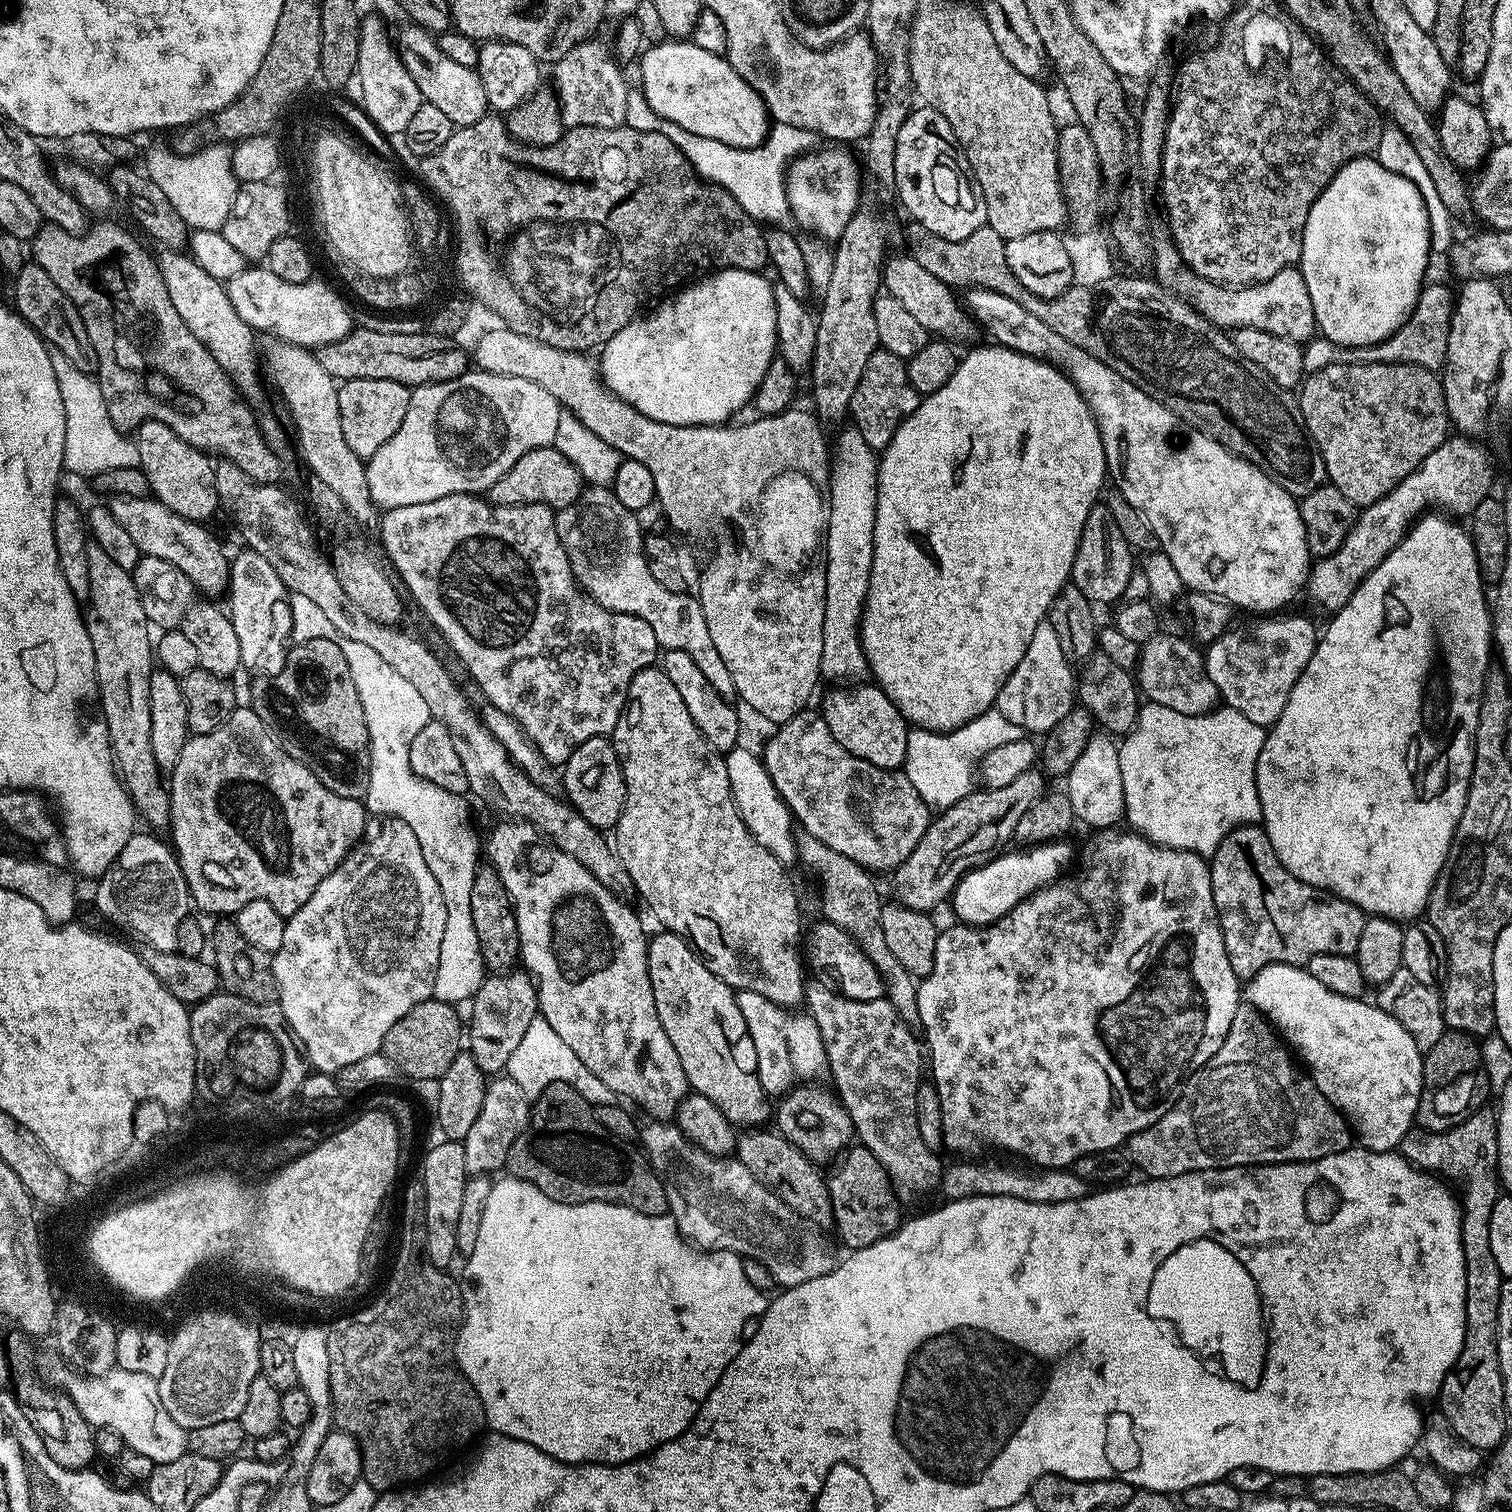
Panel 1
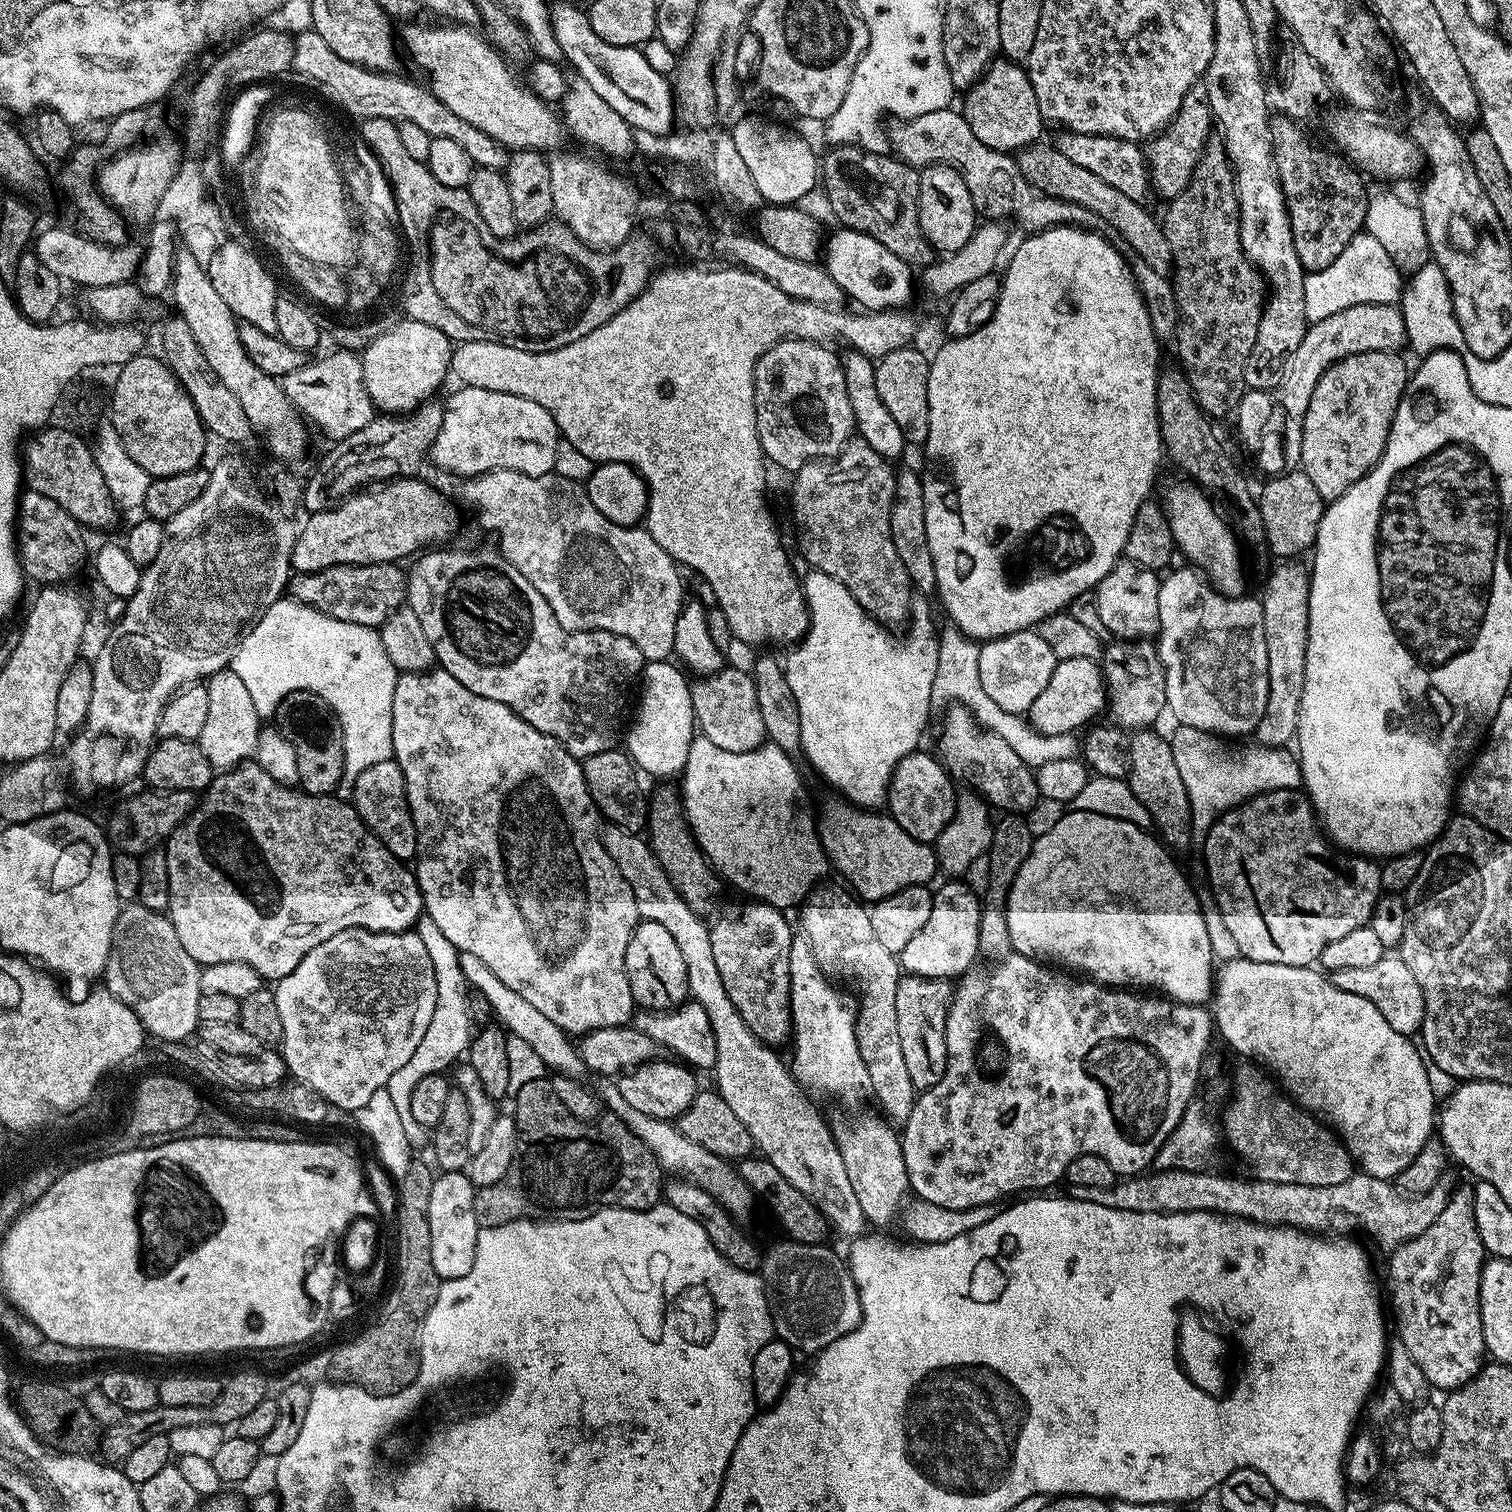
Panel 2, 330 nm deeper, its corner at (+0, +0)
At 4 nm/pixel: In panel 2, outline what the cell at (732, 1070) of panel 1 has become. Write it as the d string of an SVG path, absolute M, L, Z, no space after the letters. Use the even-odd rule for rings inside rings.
M641 919L632 931L630 942L626 946L624 955L624 969L626 978L630 982L630 994L633 1001L644 1010L671 1010L683 1003L689 995L688 979L686 978L686 962L682 962L682 950L678 950L678 942L670 938L670 933L658 922Z

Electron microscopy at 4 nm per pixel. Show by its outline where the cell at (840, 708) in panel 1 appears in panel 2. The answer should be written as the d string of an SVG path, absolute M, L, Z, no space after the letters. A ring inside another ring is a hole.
M917 750L906 754L894 767L892 767L892 776L888 780L888 795L886 797L887 815L906 831L914 839L920 840L924 844L931 845L942 830L952 820L953 813L956 812L957 792L952 790L954 781L948 775L947 770L943 768L935 755L924 753L924 750Z

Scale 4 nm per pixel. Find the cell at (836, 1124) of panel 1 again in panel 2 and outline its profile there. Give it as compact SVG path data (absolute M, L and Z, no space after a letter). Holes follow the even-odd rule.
M757 898L740 899L744 900L736 900L733 904L721 903L715 909L716 917L708 924L710 950L714 954L718 974L722 974L722 986L750 1034L769 1046L789 1043L792 1032L792 976L788 963L792 957L794 933L781 909Z

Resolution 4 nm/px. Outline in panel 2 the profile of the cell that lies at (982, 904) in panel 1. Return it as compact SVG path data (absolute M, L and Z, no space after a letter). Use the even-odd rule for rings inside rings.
M1065 811L1061 820L1056 820L1044 833L1037 835L1032 842L1032 853L1022 862L1011 886L1008 888L1008 901L1004 903L1006 926L1010 929L1010 942L1013 953L1039 960L1049 966L1059 966L1076 974L1086 974L1087 979L1109 989L1150 990L1157 988L1157 993L1177 1004L1207 1005L1214 995L1214 964L1212 968L1212 936L1208 933L1208 924L1200 913L1200 904L1184 877L1184 872L1172 861L1173 853L1151 831L1141 825L1131 824L1118 818L1110 818L1102 814L1089 812Z

